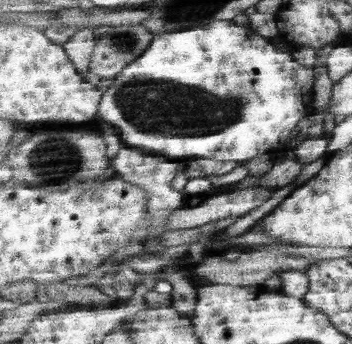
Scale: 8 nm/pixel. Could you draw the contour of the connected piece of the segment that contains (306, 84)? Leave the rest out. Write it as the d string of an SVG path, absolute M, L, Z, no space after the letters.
M217 20L201 29L187 29L177 33L155 36L149 49L132 61L127 67L113 79L114 82L102 95L99 113L100 116L112 126L121 131L119 135L123 141L131 147L141 147L145 151L153 151L155 155L165 155L171 159L185 159L185 157L203 157L203 159L215 159L216 161L235 161L238 164L249 159L257 159L264 153L282 155L283 152L291 150L292 135L296 127L304 117L313 115L315 109L312 105L315 81L313 82L313 68L297 63L289 52L281 51L272 44L271 39L257 33L250 25L241 26L233 20Z

